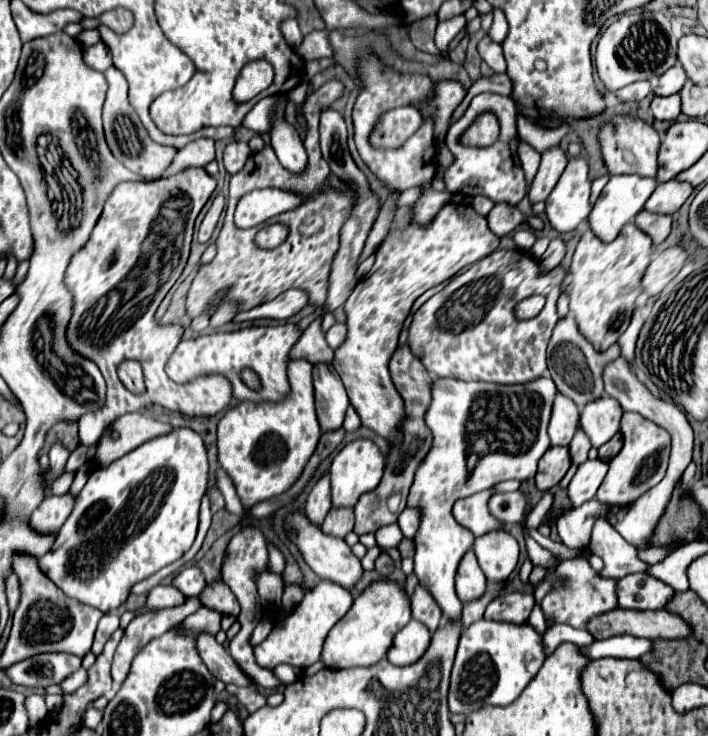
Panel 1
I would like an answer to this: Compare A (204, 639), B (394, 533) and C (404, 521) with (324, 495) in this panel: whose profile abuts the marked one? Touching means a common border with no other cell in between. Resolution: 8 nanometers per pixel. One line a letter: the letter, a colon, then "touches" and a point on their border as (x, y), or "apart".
A: apart
B: apart
C: apart

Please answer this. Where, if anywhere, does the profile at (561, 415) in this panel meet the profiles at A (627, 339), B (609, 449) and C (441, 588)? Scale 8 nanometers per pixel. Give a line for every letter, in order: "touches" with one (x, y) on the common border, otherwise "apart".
A: apart
B: apart
C: touches (549, 419)

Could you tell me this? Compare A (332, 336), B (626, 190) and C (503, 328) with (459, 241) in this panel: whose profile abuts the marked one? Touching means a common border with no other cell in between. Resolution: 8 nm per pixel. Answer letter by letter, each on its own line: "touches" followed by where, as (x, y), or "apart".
A: touches (345, 336)
B: apart
C: touches (474, 262)

